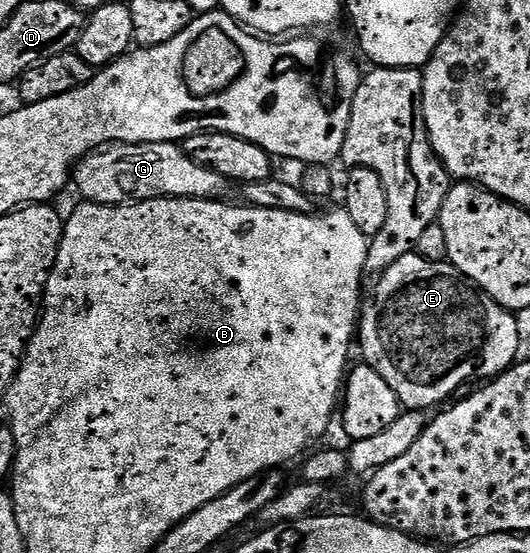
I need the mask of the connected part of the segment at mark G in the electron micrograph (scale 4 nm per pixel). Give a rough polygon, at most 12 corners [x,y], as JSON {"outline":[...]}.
{"outline":[[120,142],[72,174],[87,202],[222,200],[232,183],[176,142]]}

